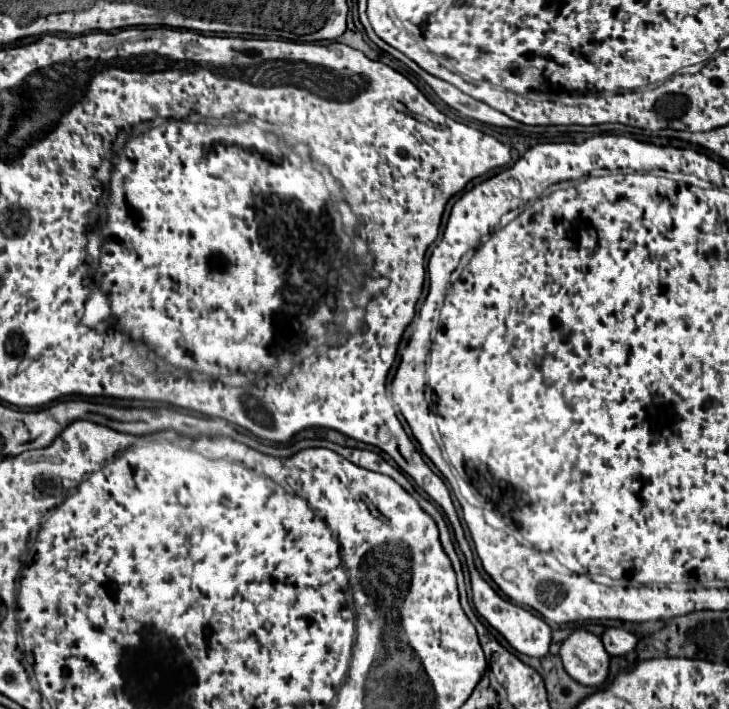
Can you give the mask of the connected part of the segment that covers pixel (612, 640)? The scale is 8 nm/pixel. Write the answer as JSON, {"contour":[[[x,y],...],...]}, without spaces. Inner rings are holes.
{"contour":[[[607,628],[601,634],[601,642],[611,656],[623,656],[623,654],[629,654],[631,650],[635,650],[637,638],[631,632],[625,632],[621,628]]]}

